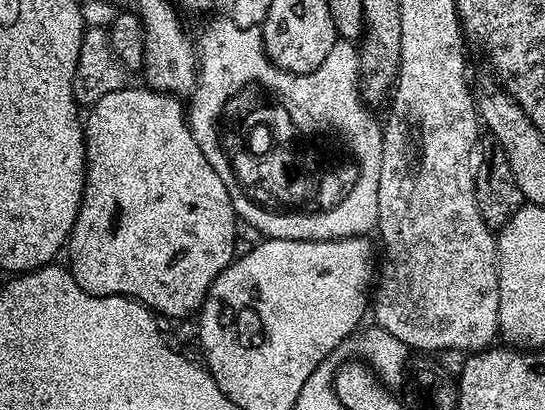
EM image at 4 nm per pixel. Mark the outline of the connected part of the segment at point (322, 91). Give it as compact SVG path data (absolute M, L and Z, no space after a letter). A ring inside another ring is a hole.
M231 16L216 17L210 20L195 36L194 46L197 54L197 75L195 89L191 91L188 97L186 114L188 117L188 127L194 136L194 141L198 144L203 157L210 165L214 165L214 173L218 173L218 177L222 177L222 181L226 185L226 193L230 193L230 201L234 205L237 216L241 220L244 219L256 231L261 231L264 239L345 239L346 237L368 237L377 230L380 218L378 217L378 173L382 173L382 149L384 148L384 128L381 120L376 120L371 115L369 108L366 106L360 93L360 52L355 42L337 38L334 49L330 49L330 53L322 63L322 65L312 70L308 74L292 74L289 71L276 67L264 51L263 32L257 27L239 26ZM248 79L262 79L266 85L270 85L274 91L280 91L284 95L292 95L292 99L298 103L303 103L308 107L308 115L321 123L325 128L333 128L338 131L348 144L351 144L353 151L360 157L363 165L362 172L357 173L357 177L351 184L352 188L348 191L348 196L341 203L336 203L333 207L328 207L325 211L298 211L302 209L288 209L283 215L282 210L275 209L271 215L268 212L260 211L260 208L245 202L244 196L240 193L240 188L236 185L235 179L229 170L228 164L225 163L218 141L216 141L216 133L210 121L216 121L216 115L224 103L224 99L242 83L246 83Z

